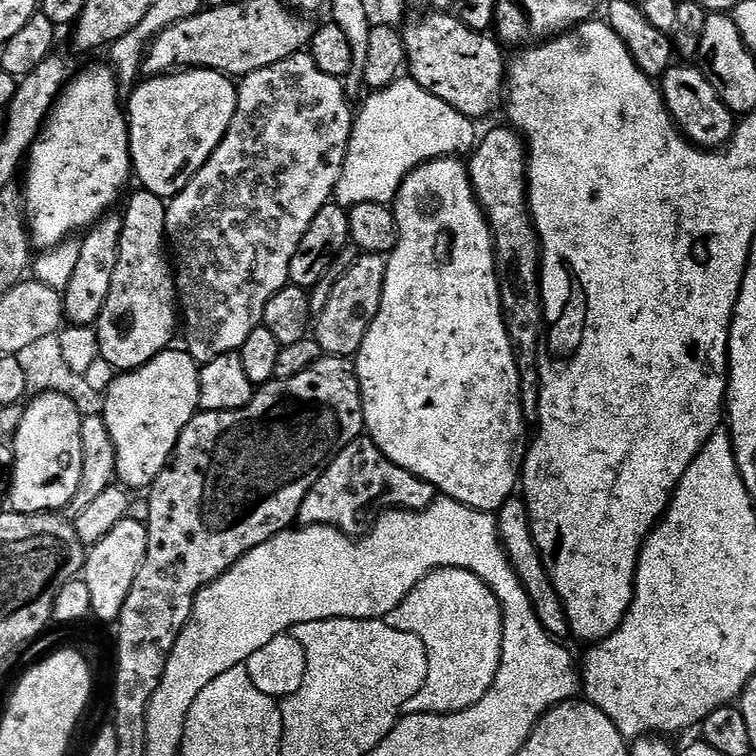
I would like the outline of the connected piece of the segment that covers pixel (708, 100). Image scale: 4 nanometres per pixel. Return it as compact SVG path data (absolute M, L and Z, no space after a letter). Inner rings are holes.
M677 63L659 77L658 87L668 113L676 121L676 127L692 141L698 148L705 150L719 150L732 138L737 131L737 117L722 102L718 90L708 81L707 76L699 67L687 68Z

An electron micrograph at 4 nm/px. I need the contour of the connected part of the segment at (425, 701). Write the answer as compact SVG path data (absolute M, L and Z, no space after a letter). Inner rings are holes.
M440 568L430 573L386 617L388 626L403 633L417 634L426 646L428 668L426 682L418 694L402 706L401 717L460 713L485 697L500 672L502 630L501 606L484 580L461 568Z

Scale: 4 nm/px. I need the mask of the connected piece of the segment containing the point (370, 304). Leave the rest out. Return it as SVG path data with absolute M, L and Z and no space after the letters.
M362 254L349 269L335 277L329 302L314 324L314 339L323 355L355 357L380 309L387 269L385 257Z

